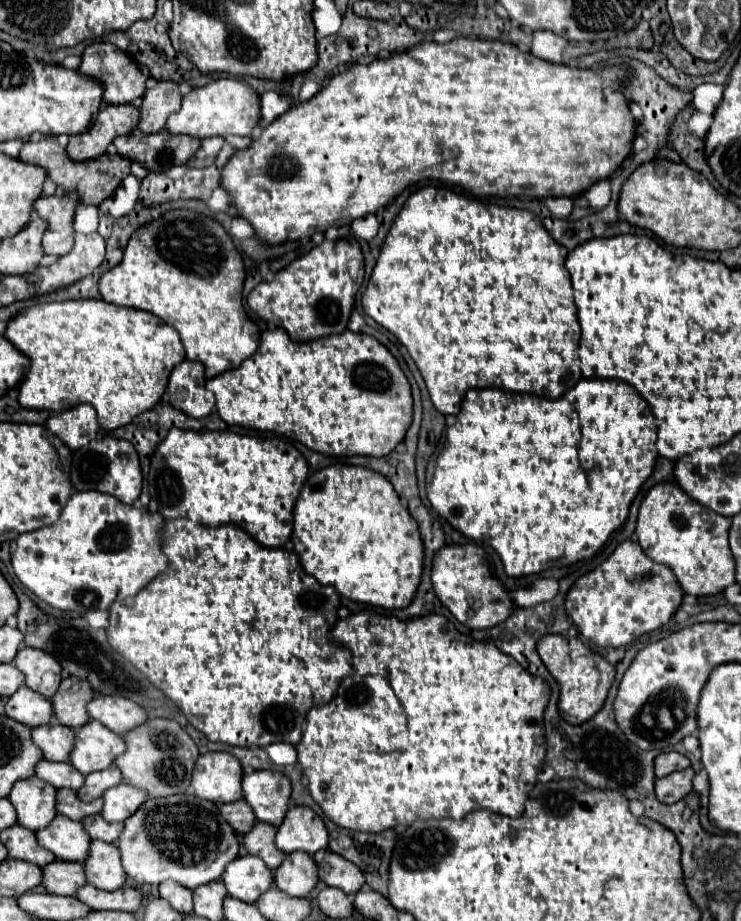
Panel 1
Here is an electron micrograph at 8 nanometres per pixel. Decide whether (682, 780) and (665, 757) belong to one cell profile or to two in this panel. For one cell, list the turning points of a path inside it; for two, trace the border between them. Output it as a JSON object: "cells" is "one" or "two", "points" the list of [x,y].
{"cells":"two","points":[[657,779],[663,778],[664,776],[668,776],[668,774],[671,774],[672,772],[678,770],[685,770],[686,768],[689,768],[693,765]]}

